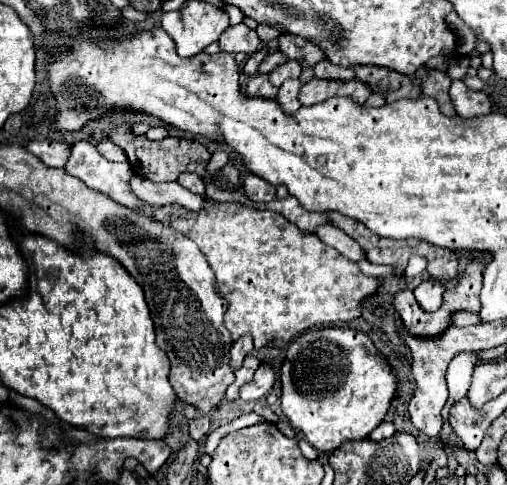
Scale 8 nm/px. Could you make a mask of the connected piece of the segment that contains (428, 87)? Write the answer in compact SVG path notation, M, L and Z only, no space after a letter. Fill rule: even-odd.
M426 66L420 68L416 76L422 78L422 94L432 96L434 100L438 100L440 112L454 118L456 110L454 110L454 104L452 104L450 94L448 94L448 88L452 84L450 76L446 72L440 72L440 70L428 70Z

